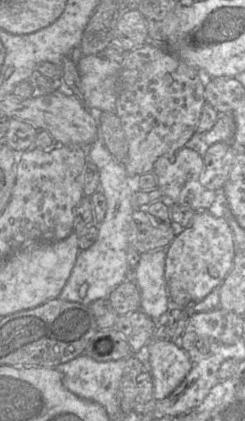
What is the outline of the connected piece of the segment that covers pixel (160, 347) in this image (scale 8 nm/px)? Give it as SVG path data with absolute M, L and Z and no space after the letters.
M152 339L148 359L154 385L154 400L169 396L192 368L187 352L170 339Z

